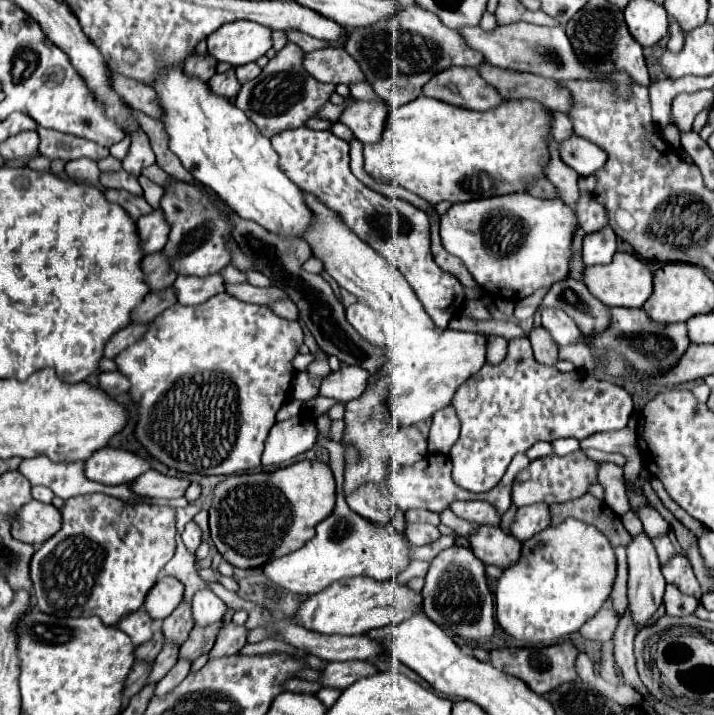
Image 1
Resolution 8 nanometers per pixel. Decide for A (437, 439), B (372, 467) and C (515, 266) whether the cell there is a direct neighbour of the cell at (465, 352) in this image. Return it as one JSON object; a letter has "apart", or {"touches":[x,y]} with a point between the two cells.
{"A":{"touches":[440,410]},"B":{"touches":[388,385]},"C":"apart"}

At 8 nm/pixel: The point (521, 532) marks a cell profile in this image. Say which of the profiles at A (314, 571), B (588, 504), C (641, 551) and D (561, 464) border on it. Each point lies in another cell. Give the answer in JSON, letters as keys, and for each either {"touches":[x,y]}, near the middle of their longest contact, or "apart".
{"A":"apart","B":{"touches":[549,515]},"C":"apart","D":{"touches":[543,502]}}

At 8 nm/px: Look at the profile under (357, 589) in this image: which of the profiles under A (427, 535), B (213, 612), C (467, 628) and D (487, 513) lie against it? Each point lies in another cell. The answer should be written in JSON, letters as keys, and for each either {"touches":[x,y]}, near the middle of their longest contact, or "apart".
{"A":"apart","B":"apart","C":{"touches":[422,598]},"D":"apart"}

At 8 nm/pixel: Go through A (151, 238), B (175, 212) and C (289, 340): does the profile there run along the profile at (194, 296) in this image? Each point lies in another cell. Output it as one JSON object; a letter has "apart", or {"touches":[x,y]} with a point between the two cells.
{"A":"apart","B":{"touches":[197,276]},"C":{"touches":[201,303]}}

